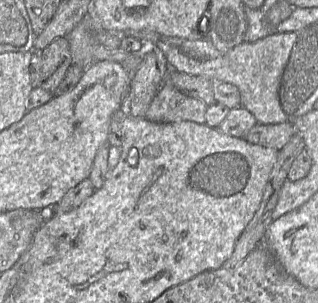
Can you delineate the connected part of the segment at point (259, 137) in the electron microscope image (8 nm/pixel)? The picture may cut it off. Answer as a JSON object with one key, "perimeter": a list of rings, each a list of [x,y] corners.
{"perimeter":[[[287,121],[279,124],[256,124],[243,137],[251,144],[280,150],[296,134],[294,124]]]}

